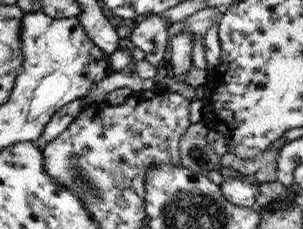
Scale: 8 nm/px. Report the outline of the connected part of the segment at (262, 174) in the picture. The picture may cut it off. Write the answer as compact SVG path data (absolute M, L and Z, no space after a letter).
M281 138L277 142L273 142L271 148L253 158L253 160L242 160L231 152L220 157L221 167L229 167L236 171L239 171L243 175L253 177L256 182L273 182L278 180L277 176L277 160L279 158L279 152L281 148L285 146L285 139Z

